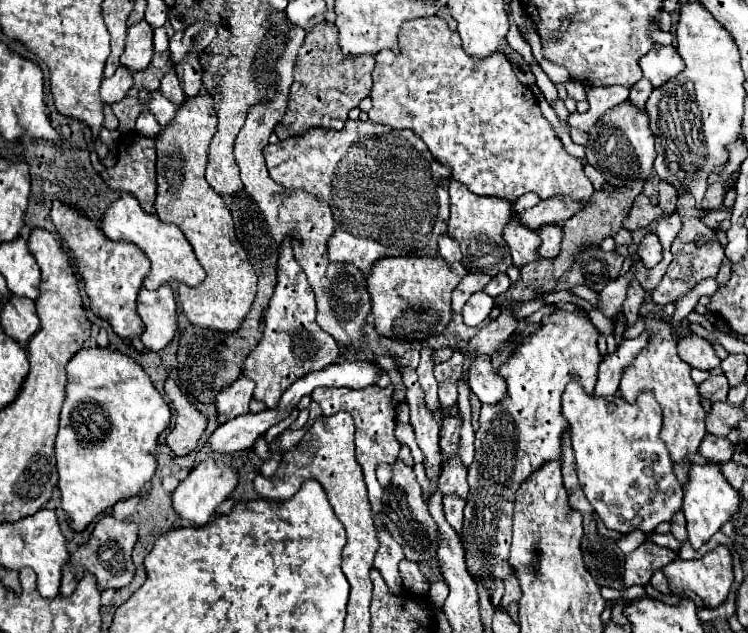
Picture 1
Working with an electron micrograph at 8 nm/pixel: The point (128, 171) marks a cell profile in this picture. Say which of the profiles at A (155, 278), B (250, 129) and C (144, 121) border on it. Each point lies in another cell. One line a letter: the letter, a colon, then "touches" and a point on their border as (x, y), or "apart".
A: touches (138, 202)
B: apart
C: touches (143, 135)

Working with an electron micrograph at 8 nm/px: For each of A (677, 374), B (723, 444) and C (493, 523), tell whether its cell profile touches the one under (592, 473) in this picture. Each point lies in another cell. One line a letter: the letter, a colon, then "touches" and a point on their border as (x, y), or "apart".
A: touches (661, 414)
B: apart
C: touches (562, 394)

